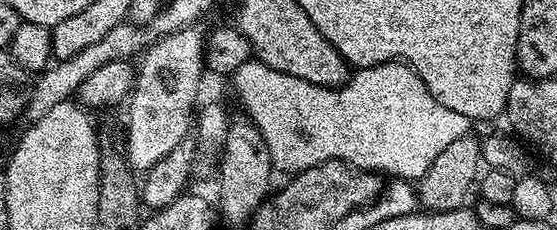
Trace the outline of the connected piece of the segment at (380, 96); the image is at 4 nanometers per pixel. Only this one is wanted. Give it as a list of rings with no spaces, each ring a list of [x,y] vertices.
[[[257,59],[244,62],[232,74],[232,81],[234,93],[246,112],[243,114],[260,131],[264,143],[268,143],[273,168],[283,169],[286,175],[316,168],[323,161],[345,161],[357,169],[369,169],[390,179],[414,183],[426,174],[428,167],[432,167],[436,155],[440,155],[444,147],[467,136],[472,128],[470,118],[435,99],[418,72],[399,60],[357,70],[333,95],[322,95],[326,97],[298,97],[300,82],[297,77],[268,67]]]

